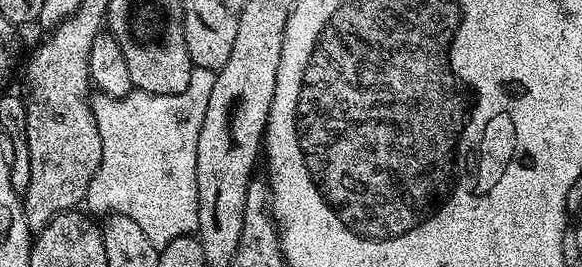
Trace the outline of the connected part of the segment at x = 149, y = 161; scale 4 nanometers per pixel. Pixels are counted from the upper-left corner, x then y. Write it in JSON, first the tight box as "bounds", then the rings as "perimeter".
{"bounds":[85,67,215,248],"perimeter":[[[195,67],[187,88],[176,95],[154,95],[133,89],[120,99],[102,93],[90,96],[97,129],[101,133],[101,165],[87,190],[85,207],[88,212],[99,217],[108,213],[133,217],[157,248],[169,245],[175,237],[198,232],[197,133],[201,133],[201,121],[205,121],[205,105],[209,105],[214,80],[215,72]]]}

